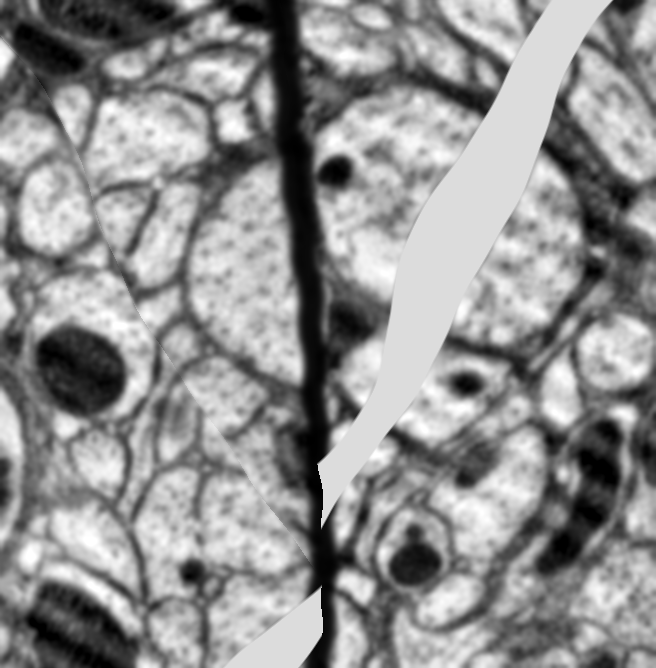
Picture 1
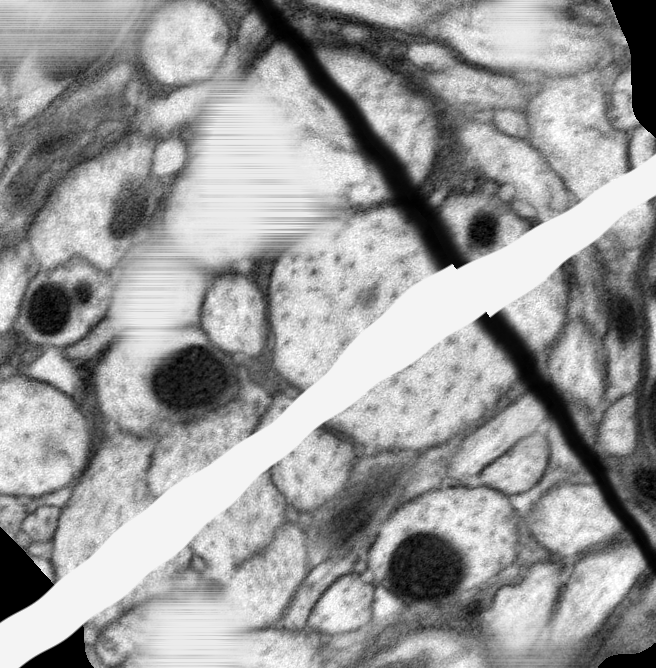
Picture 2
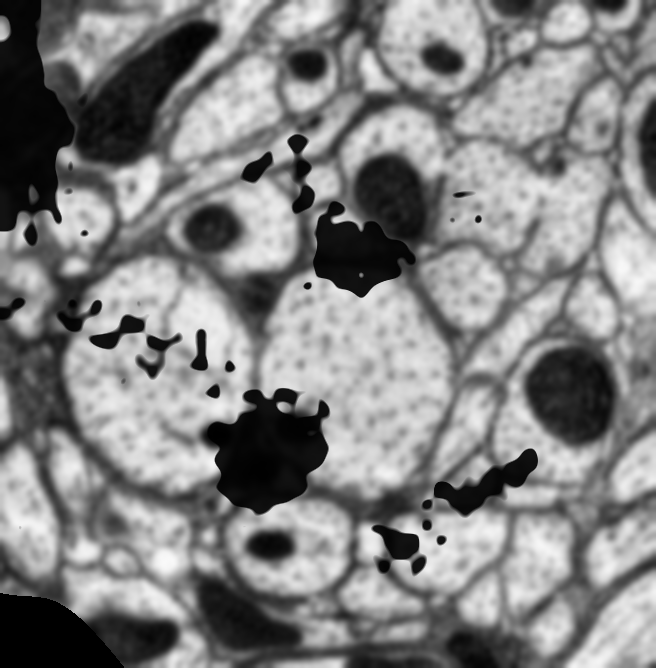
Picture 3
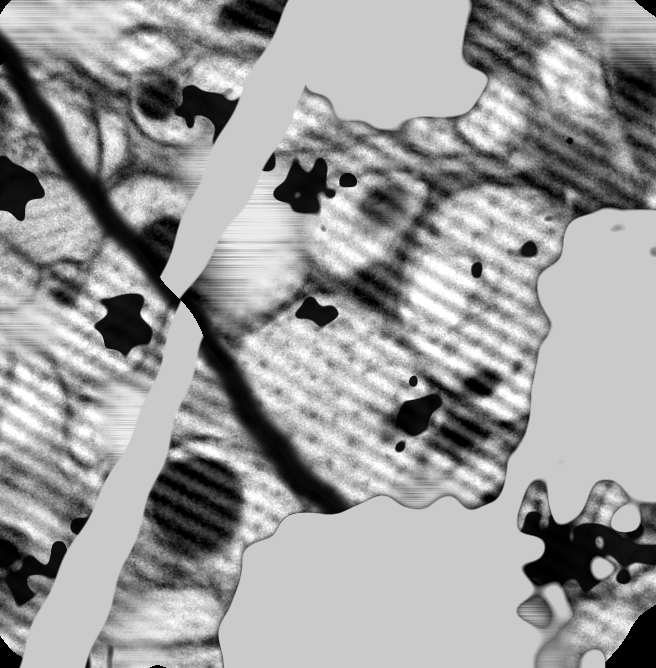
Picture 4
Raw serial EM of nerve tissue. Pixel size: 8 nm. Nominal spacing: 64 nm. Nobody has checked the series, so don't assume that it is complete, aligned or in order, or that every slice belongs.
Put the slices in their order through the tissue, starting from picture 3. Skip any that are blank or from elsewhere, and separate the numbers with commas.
3, 4, 1, 2

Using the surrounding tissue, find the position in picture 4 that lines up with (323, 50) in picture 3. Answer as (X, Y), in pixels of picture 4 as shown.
(137, 96)

